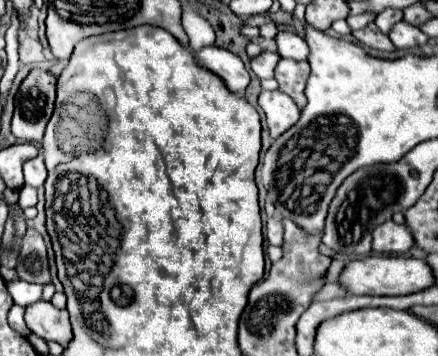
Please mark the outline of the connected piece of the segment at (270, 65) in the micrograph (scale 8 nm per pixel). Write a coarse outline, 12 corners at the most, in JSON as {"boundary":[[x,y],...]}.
{"boundary":[[261,52],[251,60],[259,78],[273,78],[279,62],[277,52]]}

